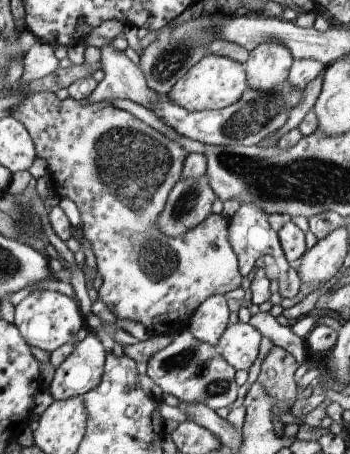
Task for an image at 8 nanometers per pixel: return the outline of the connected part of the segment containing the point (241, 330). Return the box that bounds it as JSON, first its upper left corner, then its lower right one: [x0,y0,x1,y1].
[217,323,262,371]

